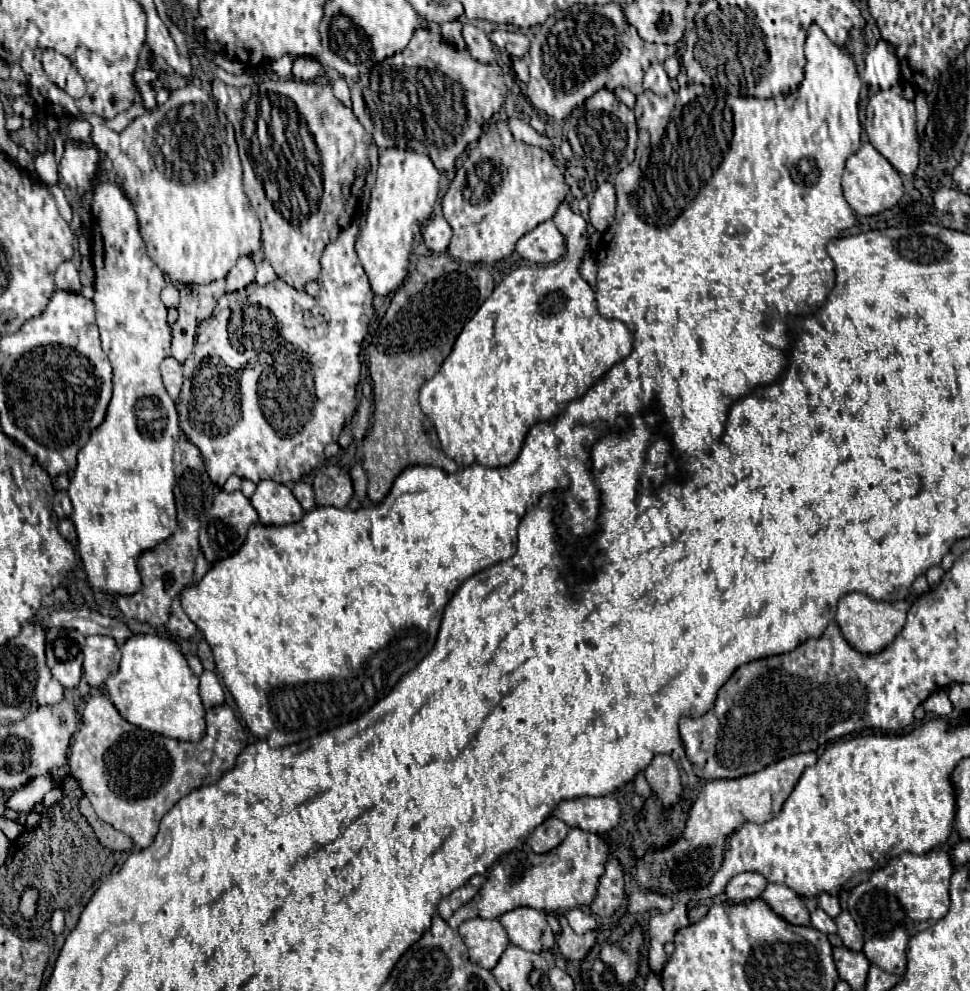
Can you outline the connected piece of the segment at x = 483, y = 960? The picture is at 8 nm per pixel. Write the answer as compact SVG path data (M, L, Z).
M468 919L458 927L458 933L470 951L470 961L484 969L494 969L500 955L510 945L506 929L498 919Z

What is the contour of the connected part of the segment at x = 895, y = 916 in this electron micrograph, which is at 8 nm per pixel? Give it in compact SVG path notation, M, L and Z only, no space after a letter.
M932 851L926 855L904 853L876 871L866 883L850 891L848 911L864 933L864 955L888 973L906 971L906 947L912 935L932 927L948 913L950 877L954 873L950 851Z

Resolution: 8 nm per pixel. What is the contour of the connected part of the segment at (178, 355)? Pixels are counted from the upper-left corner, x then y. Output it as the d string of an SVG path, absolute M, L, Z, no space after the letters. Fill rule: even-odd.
M220 279L210 285L174 285L180 291L180 317L172 325L172 357L184 363L192 353L200 321L212 315L216 301L226 293L226 283Z

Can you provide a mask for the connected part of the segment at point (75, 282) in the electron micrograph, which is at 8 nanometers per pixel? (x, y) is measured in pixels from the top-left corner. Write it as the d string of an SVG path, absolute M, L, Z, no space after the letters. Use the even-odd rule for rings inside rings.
M64 261L62 265L58 265L56 269L56 287L64 289L64 291L80 291L82 283L78 279L78 269L74 267L72 261Z

